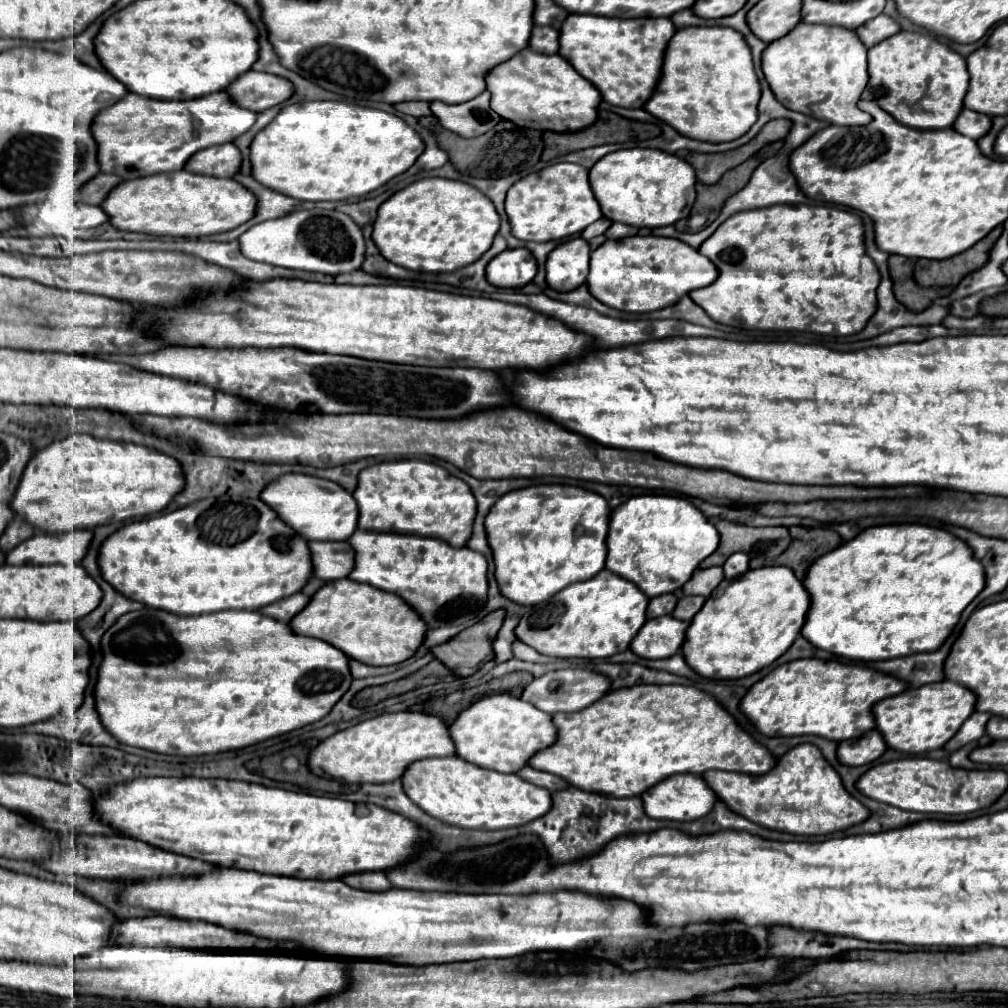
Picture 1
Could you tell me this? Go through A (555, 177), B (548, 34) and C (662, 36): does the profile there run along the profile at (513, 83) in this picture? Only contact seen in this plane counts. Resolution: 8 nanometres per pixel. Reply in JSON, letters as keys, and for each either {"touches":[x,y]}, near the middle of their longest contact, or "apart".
{"A":"apart","B":{"touches":[541,52]},"C":{"touches":[581,74]}}

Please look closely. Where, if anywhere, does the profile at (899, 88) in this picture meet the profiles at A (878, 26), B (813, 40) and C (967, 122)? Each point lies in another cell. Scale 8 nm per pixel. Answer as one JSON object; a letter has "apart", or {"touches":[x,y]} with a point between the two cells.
{"A":{"touches":[884,39]},"B":{"touches":[867,73]},"C":{"touches":[957,116]}}

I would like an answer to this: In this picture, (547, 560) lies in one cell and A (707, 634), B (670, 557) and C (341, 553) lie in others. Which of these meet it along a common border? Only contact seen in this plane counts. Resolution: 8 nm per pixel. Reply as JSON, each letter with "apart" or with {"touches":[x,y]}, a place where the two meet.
{"A":"apart","B":{"touches":[605,539]},"C":"apart"}

